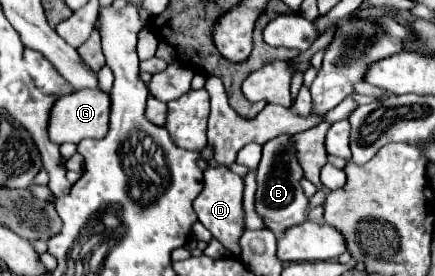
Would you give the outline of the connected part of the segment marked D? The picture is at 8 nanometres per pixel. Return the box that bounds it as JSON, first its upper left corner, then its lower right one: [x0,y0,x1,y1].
[193,166,245,254]

